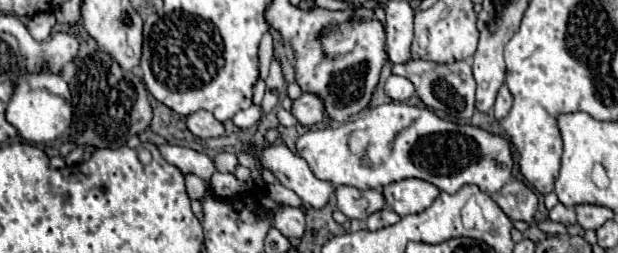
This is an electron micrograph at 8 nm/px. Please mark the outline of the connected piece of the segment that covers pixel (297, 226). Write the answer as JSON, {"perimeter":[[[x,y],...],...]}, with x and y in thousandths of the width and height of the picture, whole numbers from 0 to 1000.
{"perimeter":[[[453,810],[443,834],[443,897],[463,937],[489,937],[495,913],[492,834],[466,810]]]}

